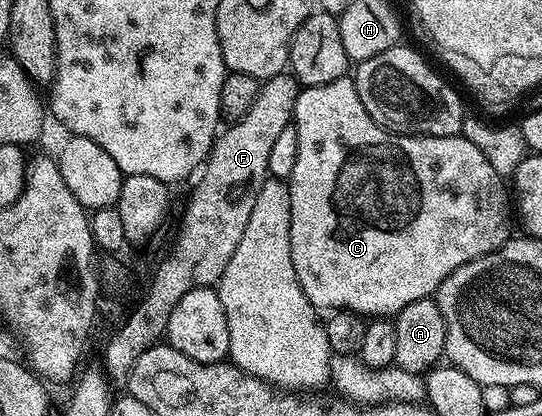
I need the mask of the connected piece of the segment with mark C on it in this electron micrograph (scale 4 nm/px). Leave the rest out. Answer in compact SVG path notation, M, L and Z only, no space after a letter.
M349 75L336 78L336 82L324 82L324 86L303 87L294 106L292 126L298 135L296 166L288 181L290 186L290 245L292 266L304 294L319 310L346 308L363 318L390 318L408 302L433 297L438 288L460 266L481 256L487 256L504 246L511 239L510 216L512 220L512 196L504 177L496 170L480 149L464 135L457 136L404 136L379 128L378 123L364 110L364 102L356 94L356 86Z

